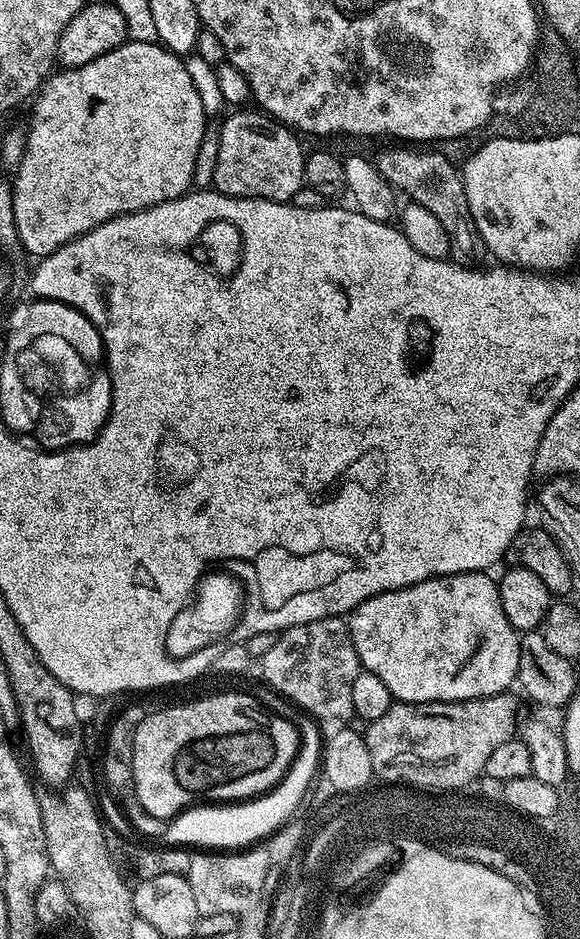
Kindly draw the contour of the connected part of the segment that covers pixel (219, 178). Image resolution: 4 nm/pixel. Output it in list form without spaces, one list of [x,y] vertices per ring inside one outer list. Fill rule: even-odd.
[[[248,110],[233,111],[236,112],[233,116],[225,115],[224,125],[219,125],[218,170],[214,170],[215,191],[251,200],[291,201],[292,196],[306,184],[306,148],[300,145],[301,137],[263,111],[244,111]]]

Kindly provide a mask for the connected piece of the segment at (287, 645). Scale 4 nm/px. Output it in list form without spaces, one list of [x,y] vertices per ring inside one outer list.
[[[327,616],[326,618],[318,618],[314,622],[306,622],[305,624],[295,624],[289,628],[285,628],[283,632],[279,633],[277,641],[273,647],[262,658],[262,664],[264,664],[264,680],[273,688],[276,692],[281,692],[288,700],[293,700],[300,708],[305,708],[309,717],[315,718],[317,721],[325,722],[324,720],[342,720],[338,722],[344,722],[347,716],[353,715],[352,703],[354,702],[354,678],[358,678],[358,674],[361,672],[360,659],[358,654],[354,650],[354,642],[352,641],[352,635],[348,629],[347,619],[339,616]]]

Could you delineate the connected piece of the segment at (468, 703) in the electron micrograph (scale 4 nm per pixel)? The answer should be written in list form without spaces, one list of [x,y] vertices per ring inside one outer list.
[[[511,691],[496,696],[479,696],[476,700],[450,700],[443,704],[405,704],[394,702],[382,718],[371,721],[363,733],[369,747],[373,769],[392,779],[412,780],[419,784],[457,784],[463,789],[483,773],[486,758],[502,742],[513,739],[516,732],[516,700]]]

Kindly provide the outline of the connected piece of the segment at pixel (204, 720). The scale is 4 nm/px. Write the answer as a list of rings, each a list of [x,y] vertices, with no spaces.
[[[220,692],[161,712],[149,711],[134,734],[130,763],[138,802],[146,814],[168,822],[201,802],[244,802],[275,788],[295,760],[297,751],[295,723],[267,712],[252,696]]]

